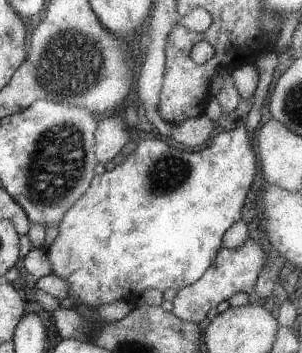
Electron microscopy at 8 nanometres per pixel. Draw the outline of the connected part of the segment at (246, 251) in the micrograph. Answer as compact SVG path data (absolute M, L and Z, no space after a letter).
M247 238L239 247L233 249L219 248L205 273L197 281L177 290L172 300L170 312L183 321L198 324L203 321L205 313L211 307L216 307L219 303L225 302L234 293L238 291L251 293L256 284L259 271L268 259L268 249L262 240L257 242L257 240Z

